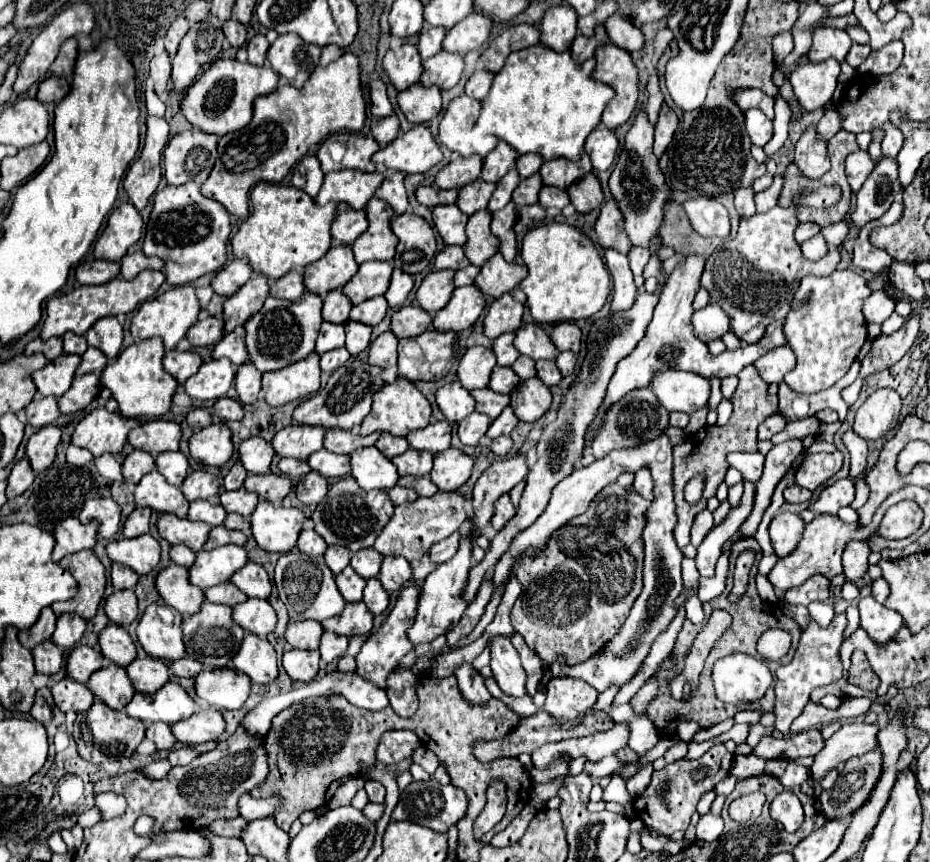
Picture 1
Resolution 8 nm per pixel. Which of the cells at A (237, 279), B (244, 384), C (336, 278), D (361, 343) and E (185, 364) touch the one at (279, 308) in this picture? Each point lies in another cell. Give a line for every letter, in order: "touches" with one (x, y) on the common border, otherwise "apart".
A: apart
B: touches (255, 367)
C: touches (314, 293)
D: apart
E: apart

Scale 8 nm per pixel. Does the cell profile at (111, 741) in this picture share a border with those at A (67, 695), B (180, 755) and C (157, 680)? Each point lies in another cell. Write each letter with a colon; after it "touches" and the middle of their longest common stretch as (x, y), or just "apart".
A: touches (88, 708)
B: apart
C: apart

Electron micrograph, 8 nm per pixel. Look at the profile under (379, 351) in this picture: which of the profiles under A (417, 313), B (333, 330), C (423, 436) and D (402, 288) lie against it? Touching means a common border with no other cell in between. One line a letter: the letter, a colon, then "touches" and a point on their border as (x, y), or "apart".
A: touches (394, 334)
B: apart
C: apart
D: apart

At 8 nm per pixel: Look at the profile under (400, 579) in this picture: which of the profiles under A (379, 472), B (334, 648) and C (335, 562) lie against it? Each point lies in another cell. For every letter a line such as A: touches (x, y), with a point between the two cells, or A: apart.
A: apart
B: apart
C: apart

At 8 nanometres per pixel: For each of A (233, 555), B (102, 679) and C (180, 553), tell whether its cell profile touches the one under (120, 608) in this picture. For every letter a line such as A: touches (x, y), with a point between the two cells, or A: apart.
A: apart
B: apart
C: apart

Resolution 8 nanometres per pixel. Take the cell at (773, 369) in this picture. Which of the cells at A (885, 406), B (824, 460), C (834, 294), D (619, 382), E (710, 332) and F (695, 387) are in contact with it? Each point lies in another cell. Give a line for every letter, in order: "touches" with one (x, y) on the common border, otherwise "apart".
A: apart
B: apart
C: touches (795, 363)
D: touches (769, 351)
E: apart
F: apart

